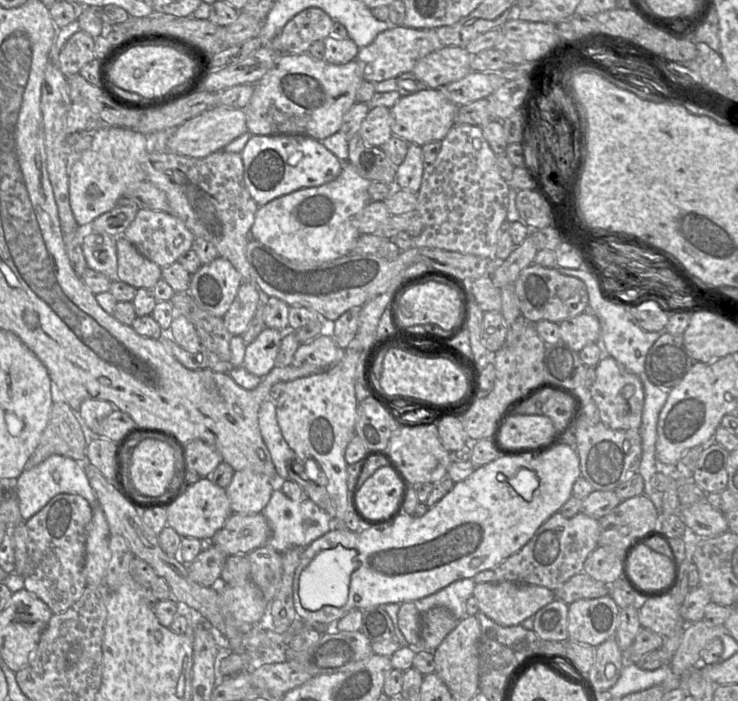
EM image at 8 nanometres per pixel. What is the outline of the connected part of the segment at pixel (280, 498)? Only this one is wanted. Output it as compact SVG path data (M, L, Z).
M275 487L268 504L261 513L266 518L271 531L266 545L279 553L293 547L305 548L334 527L333 518L311 499L295 502L288 498L278 487Z

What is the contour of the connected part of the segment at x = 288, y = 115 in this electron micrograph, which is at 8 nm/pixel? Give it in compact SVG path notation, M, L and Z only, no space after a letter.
M307 53L282 54L278 62L254 84L254 92L244 109L248 132L253 135L306 135L318 141L339 131L344 115L356 103L356 93L364 81L361 65L354 59L345 64L330 64Z

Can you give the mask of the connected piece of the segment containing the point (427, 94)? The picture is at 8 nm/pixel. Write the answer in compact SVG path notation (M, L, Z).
M427 88L402 96L390 108L392 133L408 143L414 143L421 147L432 141L441 141L454 125L454 117L458 107L446 98L438 88Z

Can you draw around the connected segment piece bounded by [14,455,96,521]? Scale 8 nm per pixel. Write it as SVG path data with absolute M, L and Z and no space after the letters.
M51 455L39 465L23 470L14 481L14 491L24 521L29 520L58 494L76 494L83 497L92 509L96 505L96 497L84 472L83 463L60 455Z

